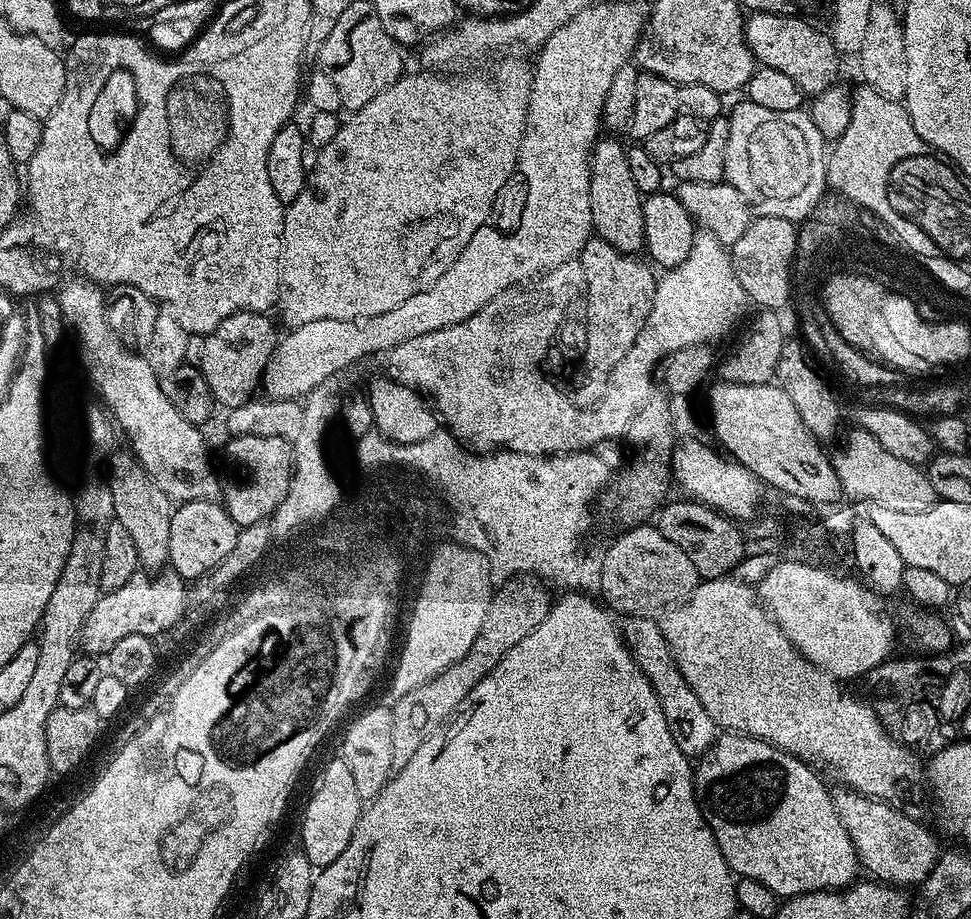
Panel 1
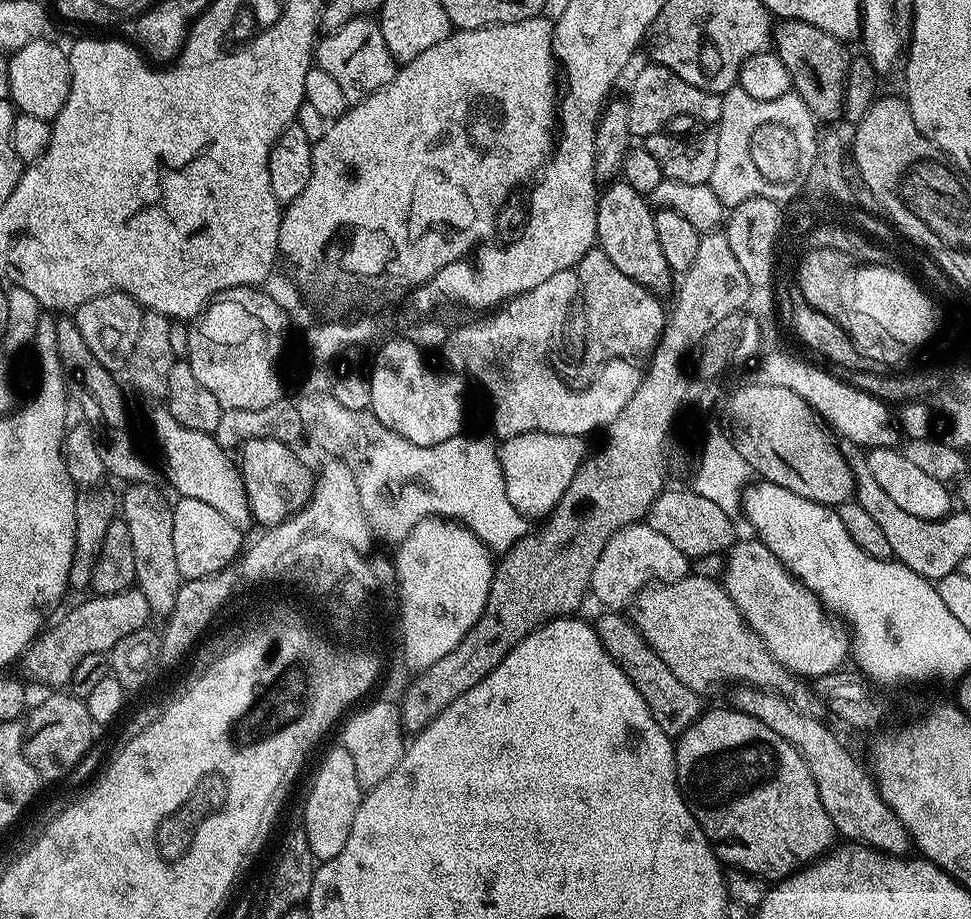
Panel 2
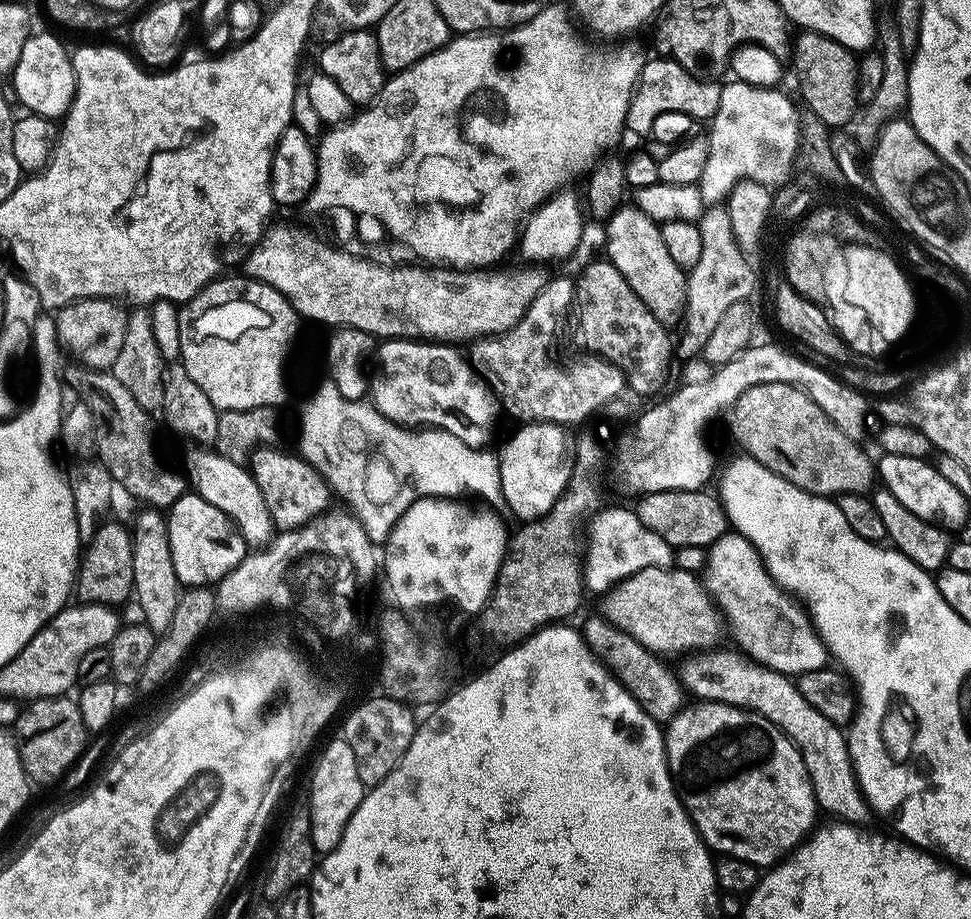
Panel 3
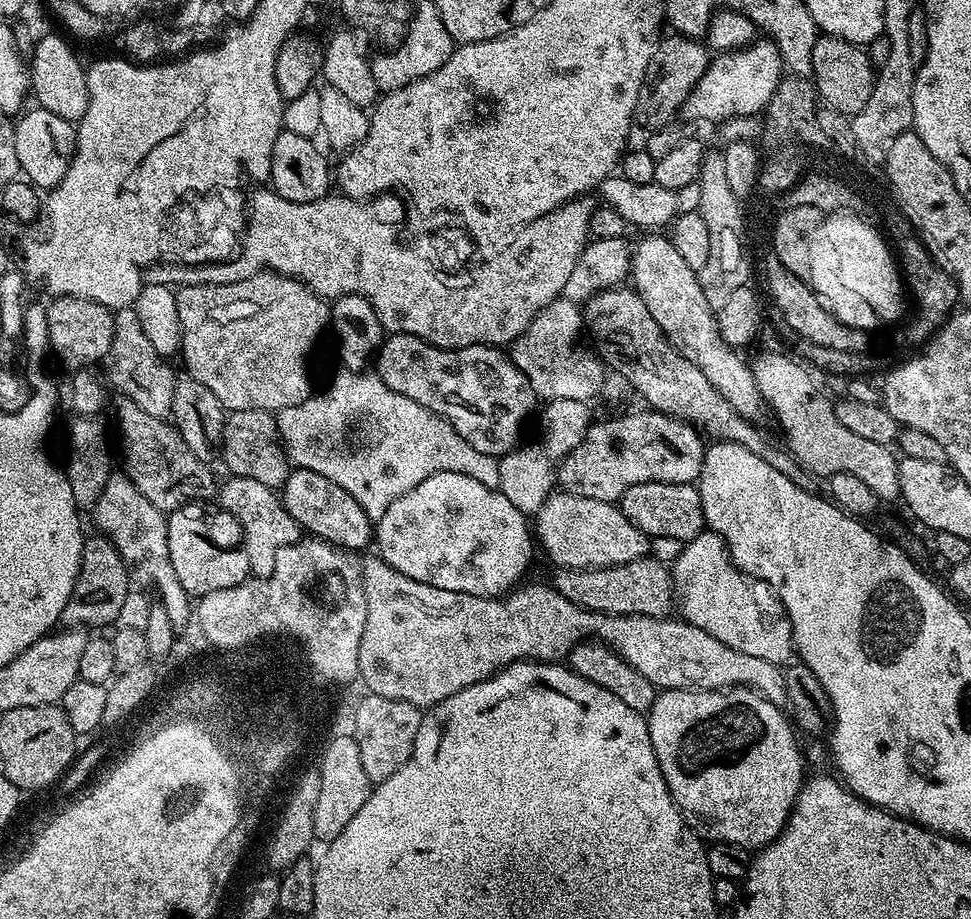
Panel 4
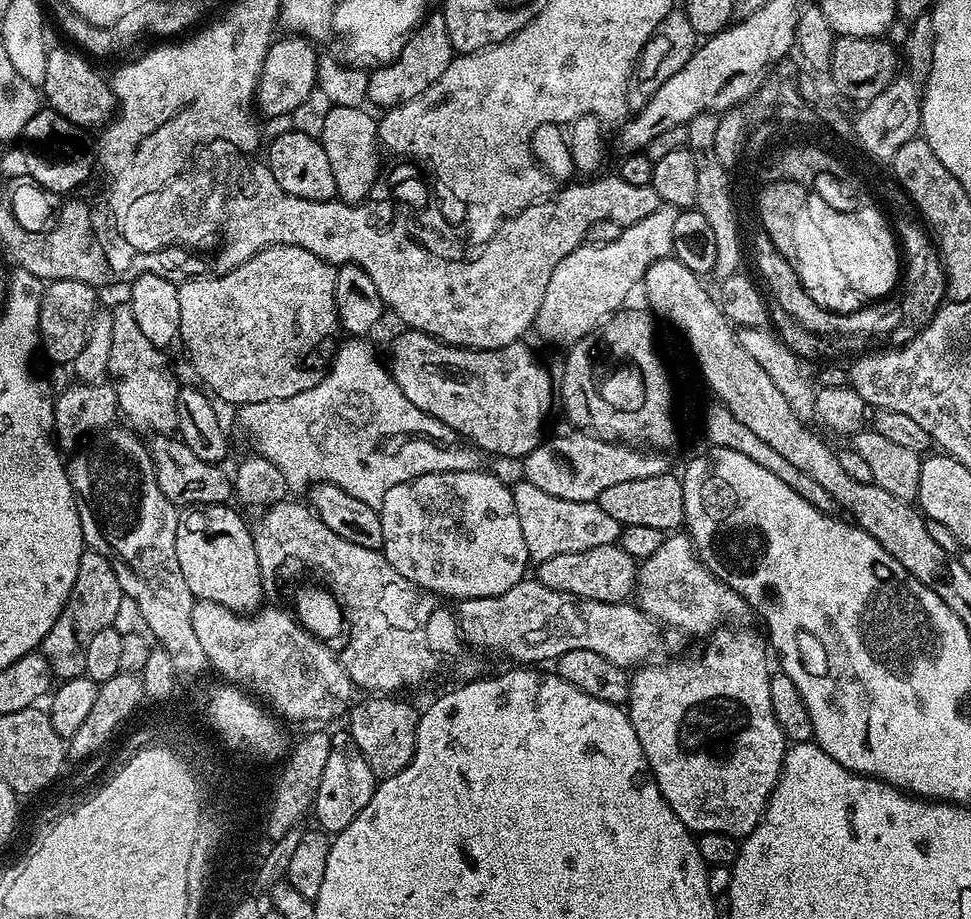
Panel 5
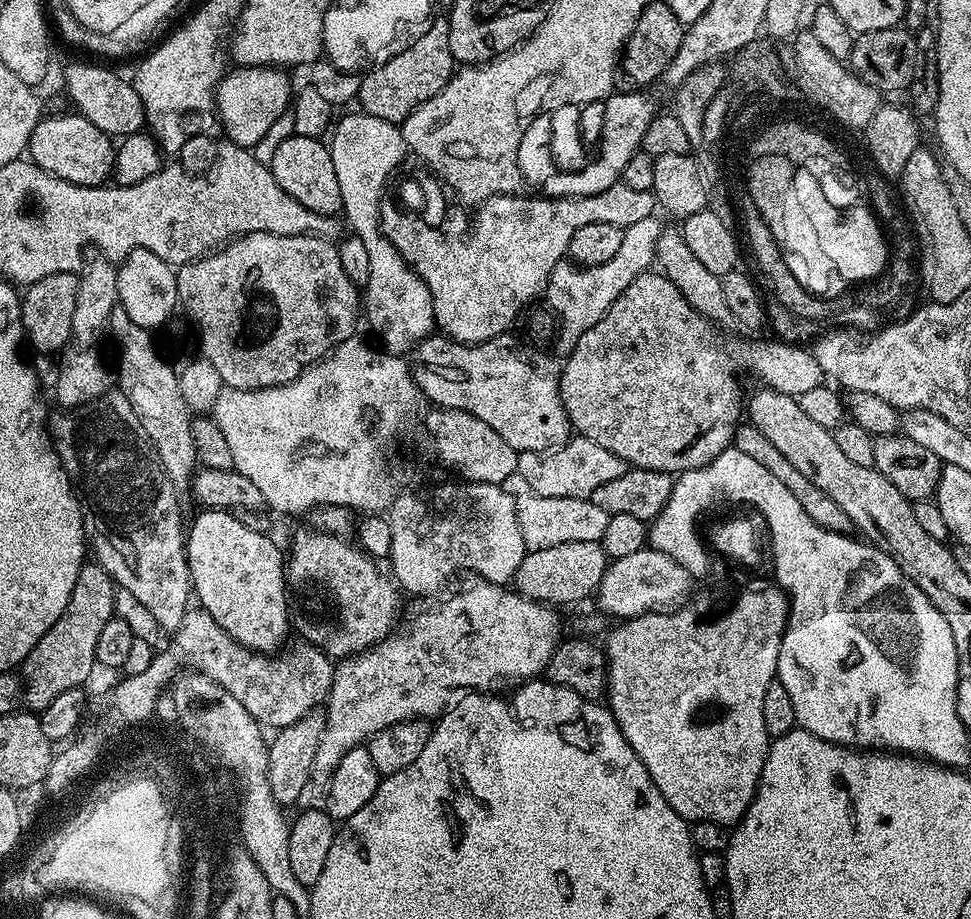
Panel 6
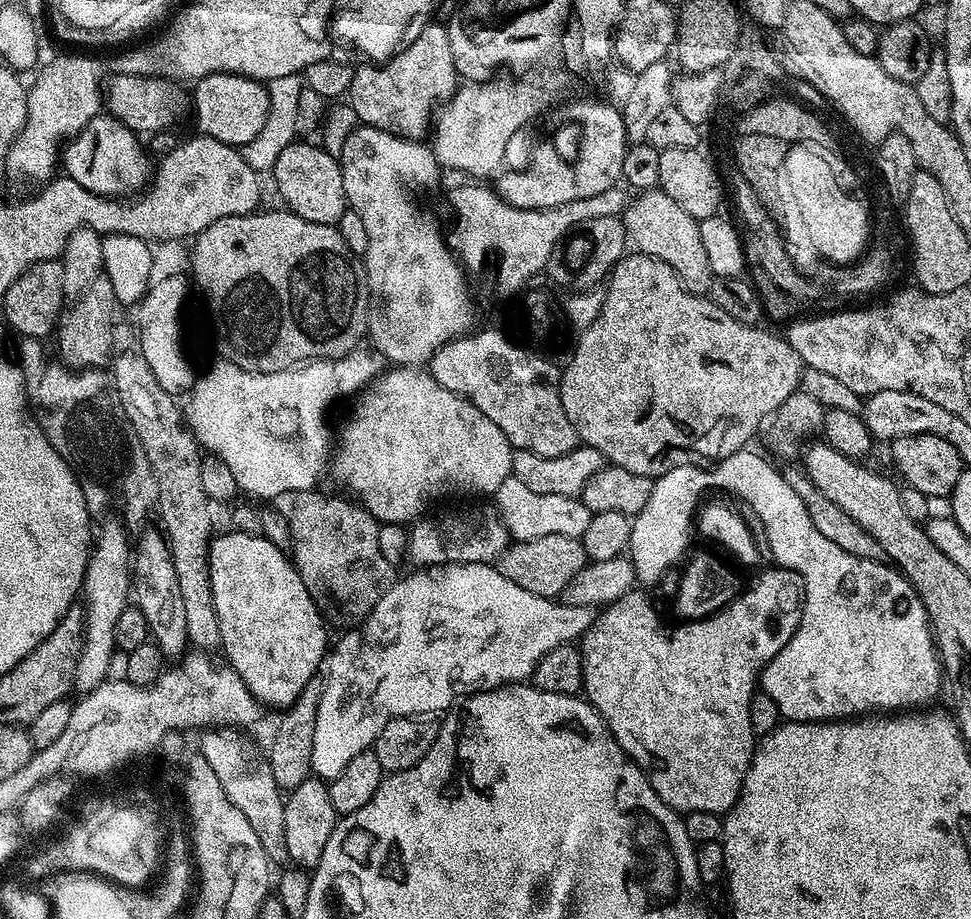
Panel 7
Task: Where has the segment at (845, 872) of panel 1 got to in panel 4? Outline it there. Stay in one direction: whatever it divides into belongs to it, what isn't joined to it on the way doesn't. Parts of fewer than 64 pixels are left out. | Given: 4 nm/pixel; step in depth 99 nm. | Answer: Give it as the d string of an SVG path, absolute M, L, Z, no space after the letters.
M743 686L722 688L718 692L701 692L691 688L665 688L657 695L652 708L646 713L646 719L650 742L654 746L654 754L658 758L662 778L670 790L672 800L683 814L685 822L692 827L693 832L700 837L701 841L730 842L731 844L741 844L742 847L749 850L759 850L779 838L782 829L788 825L788 815L792 813L792 808L796 805L800 785L806 779L806 771L804 772L805 753L802 748L800 752L799 746L796 745L797 733L794 731L789 717L782 711L781 705L772 704L765 696L760 696L751 688Z

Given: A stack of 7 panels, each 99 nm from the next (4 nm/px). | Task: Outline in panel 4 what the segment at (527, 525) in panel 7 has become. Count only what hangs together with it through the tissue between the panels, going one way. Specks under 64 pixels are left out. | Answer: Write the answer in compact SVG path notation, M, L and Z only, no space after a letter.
M563 490L553 491L534 513L534 536L557 569L609 568L645 559L650 552L650 537L631 524L615 503L598 502Z

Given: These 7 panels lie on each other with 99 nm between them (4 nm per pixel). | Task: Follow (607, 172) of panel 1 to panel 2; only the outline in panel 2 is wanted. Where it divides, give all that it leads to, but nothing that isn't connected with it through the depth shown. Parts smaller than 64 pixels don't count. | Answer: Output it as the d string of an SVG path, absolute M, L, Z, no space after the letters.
M612 182L599 193L597 202L596 244L634 282L653 290L661 290L668 284L670 273L662 245L654 230L654 208L638 190L623 182Z

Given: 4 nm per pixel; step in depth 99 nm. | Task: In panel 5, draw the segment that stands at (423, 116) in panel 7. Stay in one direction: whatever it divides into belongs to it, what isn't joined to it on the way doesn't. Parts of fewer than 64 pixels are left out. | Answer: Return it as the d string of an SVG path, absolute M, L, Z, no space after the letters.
M443 11L425 15L421 25L409 36L402 46L398 58L394 58L389 64L383 64L381 68L374 68L368 72L368 98L367 103L377 104L380 110L398 108L401 104L418 98L446 71L450 66L454 49L450 42L450 34L446 30L446 18Z

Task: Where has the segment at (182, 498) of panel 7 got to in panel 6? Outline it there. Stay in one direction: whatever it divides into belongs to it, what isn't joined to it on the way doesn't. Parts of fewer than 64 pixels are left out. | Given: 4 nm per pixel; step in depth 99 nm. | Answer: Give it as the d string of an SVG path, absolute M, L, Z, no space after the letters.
M121 306L110 314L108 328L110 336L112 332L120 347L120 361L116 368L114 364L119 391L126 394L130 410L134 410L140 423L140 431L168 479L176 486L187 485L197 471L198 461L192 437L193 417L188 416L190 404L184 400L182 390L179 389L177 372L168 360L166 362L160 357L160 352L152 341L153 333L138 326Z

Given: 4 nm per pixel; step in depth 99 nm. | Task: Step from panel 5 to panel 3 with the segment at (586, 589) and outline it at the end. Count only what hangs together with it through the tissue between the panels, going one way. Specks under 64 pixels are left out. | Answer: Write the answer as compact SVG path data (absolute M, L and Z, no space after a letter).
M678 567L647 568L620 580L599 597L599 615L630 634L651 652L687 653L711 647L722 632L722 618L705 591L701 577Z

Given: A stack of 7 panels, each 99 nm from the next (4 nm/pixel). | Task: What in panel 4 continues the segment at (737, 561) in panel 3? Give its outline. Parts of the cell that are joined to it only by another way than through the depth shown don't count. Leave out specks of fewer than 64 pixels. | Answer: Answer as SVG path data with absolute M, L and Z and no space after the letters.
M705 530L699 532L693 540L687 541L682 554L678 554L678 558L672 561L670 571L675 607L678 612L680 608L679 615L688 623L698 626L698 630L706 630L706 634L711 634L714 638L718 638L718 642L730 646L730 650L742 650L742 654L751 654L754 658L766 658L766 662L771 664L783 665L793 659L792 624L787 618L767 620L764 617L764 612L760 609L755 594L752 593L753 585L749 577L733 564L732 557L728 555L728 546L718 533Z

